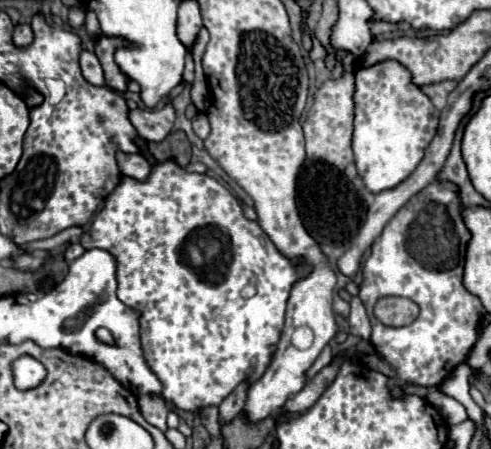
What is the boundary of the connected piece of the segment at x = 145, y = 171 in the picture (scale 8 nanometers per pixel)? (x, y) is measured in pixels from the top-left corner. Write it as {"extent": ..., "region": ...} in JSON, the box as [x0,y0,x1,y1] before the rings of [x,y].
{"extent":[117,154,149,180],"region":[[[117,154],[117,160],[119,160],[119,168],[125,176],[129,178],[137,178],[137,180],[145,180],[149,178],[149,162],[141,156],[141,154]]]}

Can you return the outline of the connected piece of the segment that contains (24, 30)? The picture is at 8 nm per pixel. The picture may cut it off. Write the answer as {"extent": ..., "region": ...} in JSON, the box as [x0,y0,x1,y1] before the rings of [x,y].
{"extent":[13,24,33,48],"region":[[[19,24],[19,26],[15,26],[13,42],[15,42],[15,46],[19,46],[19,48],[29,46],[29,44],[33,42],[33,30],[31,30],[31,26],[29,26],[29,24]]]}

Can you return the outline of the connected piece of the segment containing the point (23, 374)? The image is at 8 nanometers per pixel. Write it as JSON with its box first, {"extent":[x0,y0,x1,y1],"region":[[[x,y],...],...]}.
{"extent":[13,356,45,390],"region":[[[21,356],[13,364],[13,374],[15,374],[15,386],[21,390],[29,390],[35,388],[45,378],[45,368],[35,358]]]}

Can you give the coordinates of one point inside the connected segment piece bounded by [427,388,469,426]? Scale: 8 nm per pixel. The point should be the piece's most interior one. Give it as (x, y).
(453, 412)

